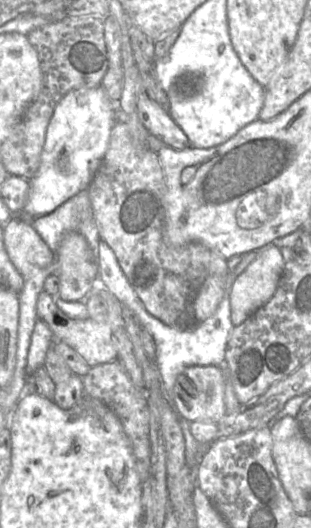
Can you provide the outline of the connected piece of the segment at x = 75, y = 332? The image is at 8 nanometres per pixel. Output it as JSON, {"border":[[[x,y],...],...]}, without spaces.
{"border":[[[102,290],[107,303],[108,319],[106,322],[96,322],[91,318],[86,320],[71,319],[65,315],[53,301],[50,294],[41,291],[37,300],[37,317],[43,320],[52,331],[54,341],[62,341],[72,347],[90,366],[97,366],[116,361],[117,347],[114,343],[114,331],[125,326],[122,315],[122,303],[109,290]]]}

